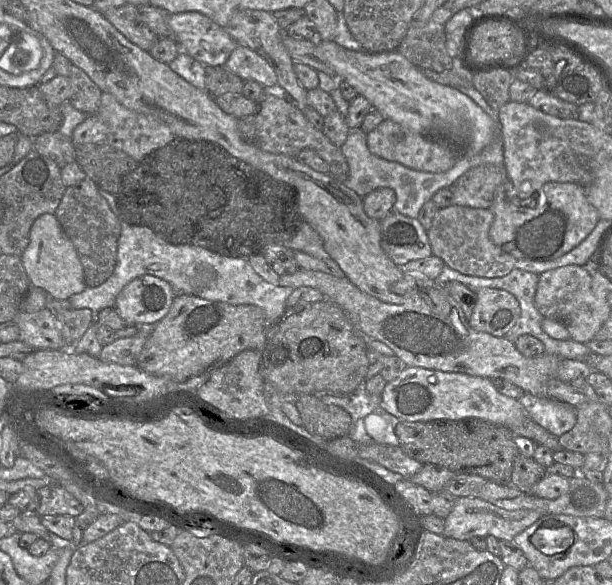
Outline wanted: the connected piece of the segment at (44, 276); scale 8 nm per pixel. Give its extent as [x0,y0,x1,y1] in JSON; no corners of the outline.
[21,214,86,300]

